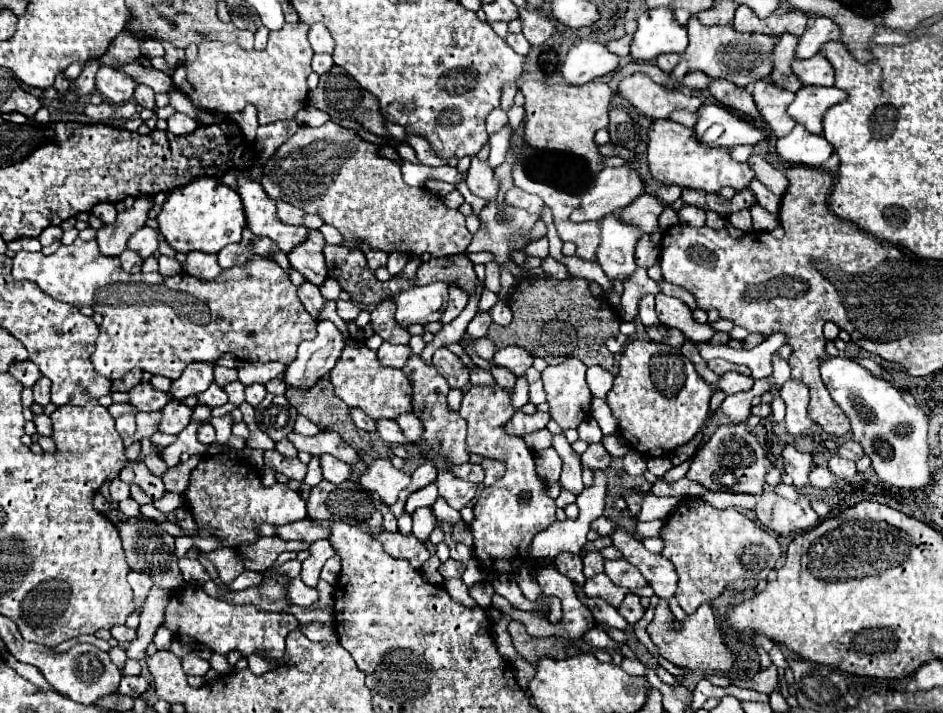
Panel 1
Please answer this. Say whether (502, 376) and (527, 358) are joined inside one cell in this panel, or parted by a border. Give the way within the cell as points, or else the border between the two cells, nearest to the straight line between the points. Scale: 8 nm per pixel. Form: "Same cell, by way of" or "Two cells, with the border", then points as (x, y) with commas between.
Two cells, with the border (492, 362), (495, 365), (500, 365), (501, 367), (507, 368), (510, 372), (513, 372), (518, 378)

